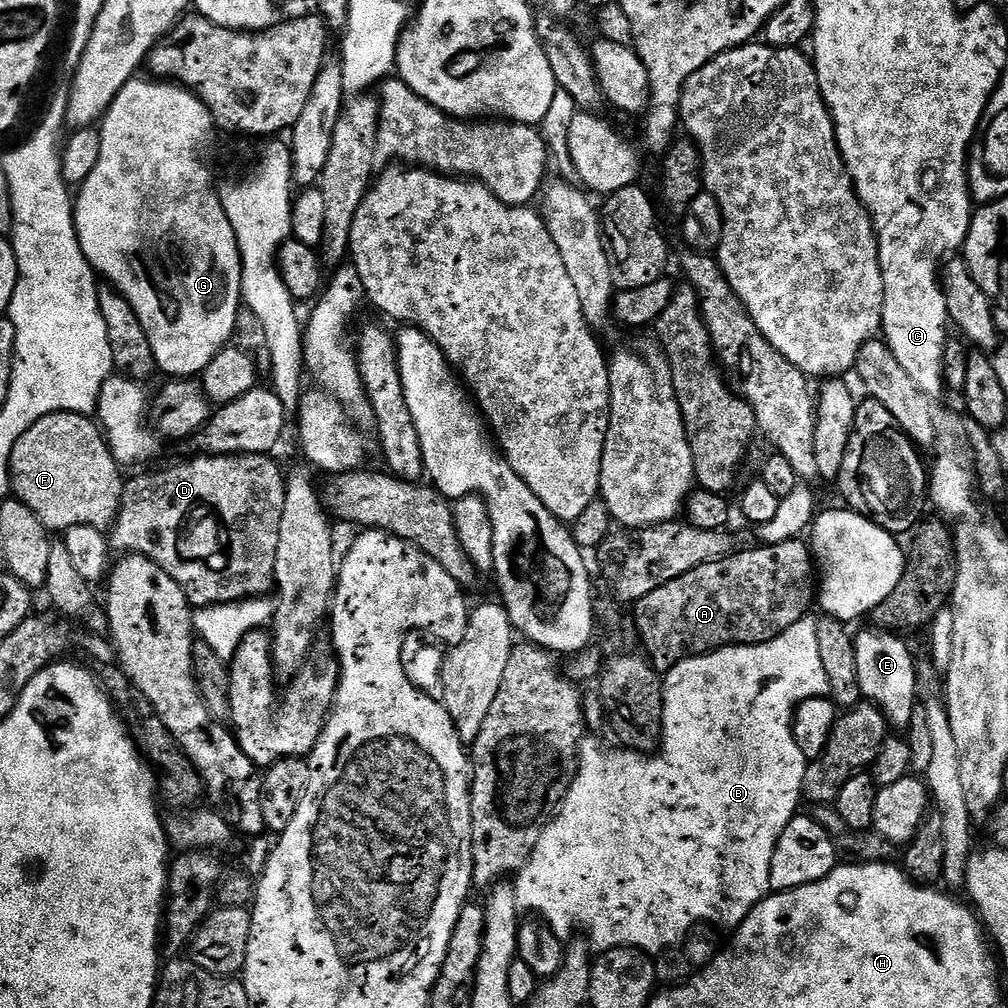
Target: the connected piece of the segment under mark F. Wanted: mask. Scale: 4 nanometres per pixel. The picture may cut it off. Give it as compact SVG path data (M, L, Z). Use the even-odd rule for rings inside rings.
M55 412L46 414L18 442L14 442L8 476L12 480L11 495L21 500L53 533L63 534L74 526L94 526L101 530L111 529L120 513L120 503L126 483L125 477L120 477L121 465L117 464L114 454L108 448L103 431L95 419L80 416L76 412Z

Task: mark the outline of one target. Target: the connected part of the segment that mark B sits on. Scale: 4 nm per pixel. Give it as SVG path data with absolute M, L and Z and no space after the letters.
M812 618L794 622L790 630L778 634L778 638L765 644L737 644L731 648L720 648L716 652L706 652L703 656L680 660L666 673L663 682L664 738L660 741L658 751L649 756L631 750L615 752L607 748L596 734L585 735L580 741L576 777L572 779L566 798L560 803L560 811L545 826L526 866L514 880L516 901L521 910L528 914L538 914L539 919L548 924L557 938L563 941L573 935L572 924L581 928L587 943L597 953L608 952L612 948L636 948L649 954L664 952L668 948L677 947L695 924L735 930L752 909L769 895L770 862L774 858L774 846L778 846L782 830L786 830L786 826L798 814L799 808L796 807L802 804L804 779L810 763L802 750L798 750L792 717L802 702L815 696L828 696L826 669L818 655L818 626Z

